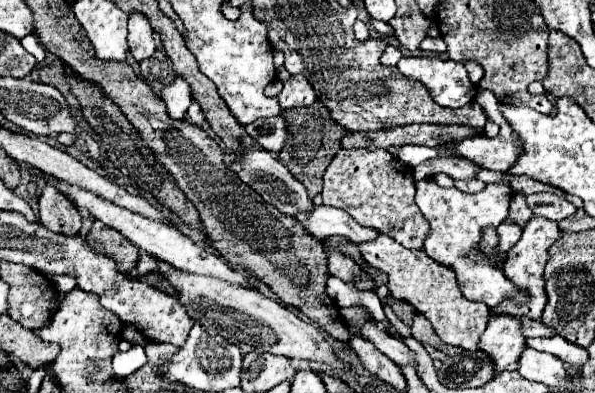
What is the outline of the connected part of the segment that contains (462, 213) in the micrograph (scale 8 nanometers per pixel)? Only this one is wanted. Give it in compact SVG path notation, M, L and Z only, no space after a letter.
M420 179L416 181L416 205L430 221L430 235L424 241L424 251L438 263L448 265L456 271L460 289L464 297L472 301L482 301L488 307L496 307L502 303L502 299L514 299L516 303L526 303L530 299L530 293L518 291L510 279L506 279L504 271L498 269L494 263L490 263L486 257L476 255L474 247L480 241L484 227L498 227L506 215L510 205L510 187L508 183L490 183L484 191L466 195L458 191L456 187L444 189L436 185L434 179Z

